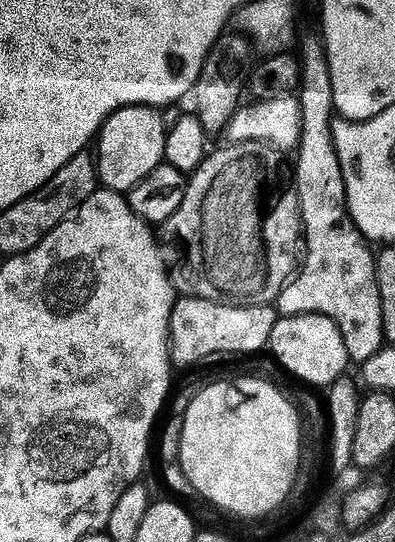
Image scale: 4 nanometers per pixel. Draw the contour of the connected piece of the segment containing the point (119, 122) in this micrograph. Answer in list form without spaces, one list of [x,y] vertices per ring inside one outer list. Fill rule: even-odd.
[[[121,107],[104,122],[95,144],[94,162],[101,184],[109,191],[131,193],[164,162],[167,140],[166,119],[157,108]]]

